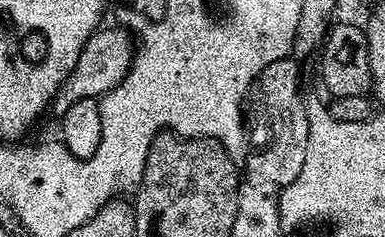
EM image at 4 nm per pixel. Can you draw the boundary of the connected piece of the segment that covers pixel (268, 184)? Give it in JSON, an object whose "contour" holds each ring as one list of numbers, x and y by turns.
{"contour":[[292,56,272,62,258,74,256,91,258,90,266,116,270,122,272,138,264,146,268,156,260,152,260,160,249,153,245,161,252,164,252,184,256,184,256,192,272,192,276,188,279,193,294,182,301,173,306,160,306,146,309,140,309,118,305,97,302,98,302,78,300,66]]}

